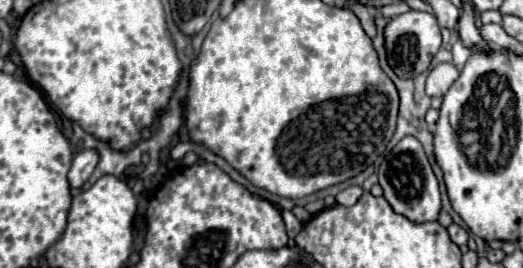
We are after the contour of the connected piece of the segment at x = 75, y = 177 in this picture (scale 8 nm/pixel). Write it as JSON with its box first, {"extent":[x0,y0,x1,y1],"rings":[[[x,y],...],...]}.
{"extent":[69,149,99,187],"rings":[[[83,149],[75,155],[71,171],[69,171],[69,183],[71,187],[81,187],[93,173],[93,169],[99,163],[99,153],[95,149]]]}

